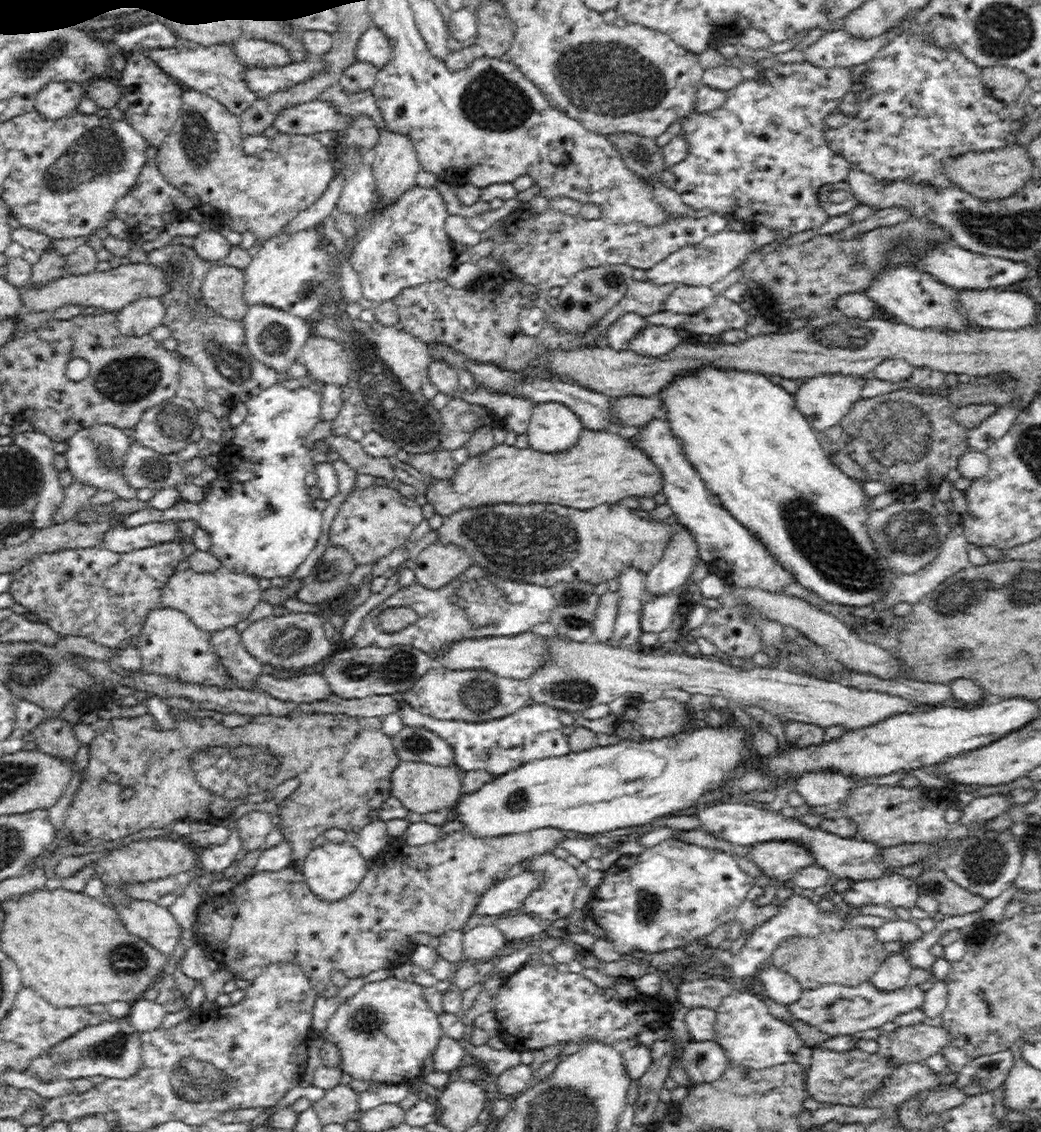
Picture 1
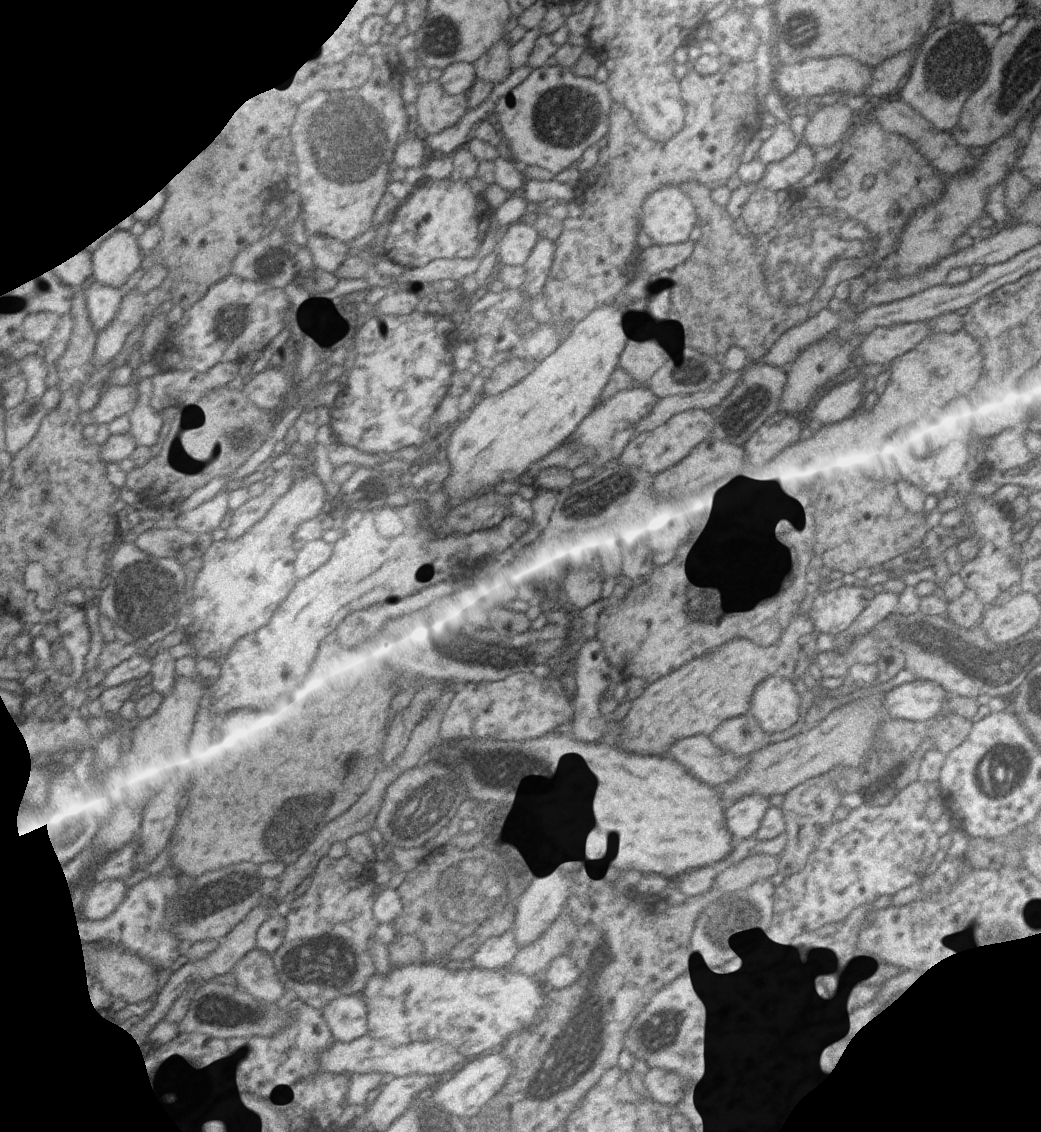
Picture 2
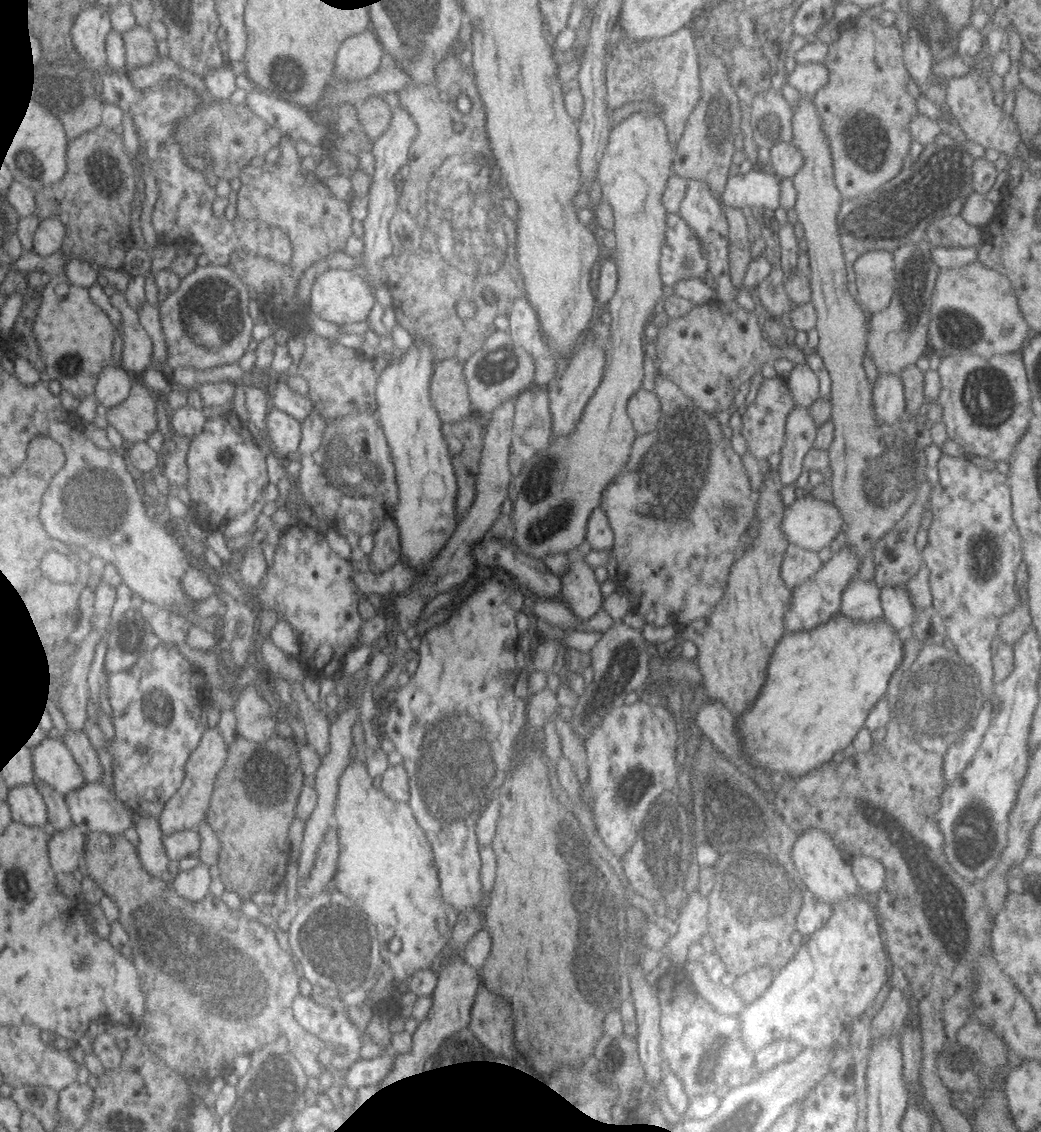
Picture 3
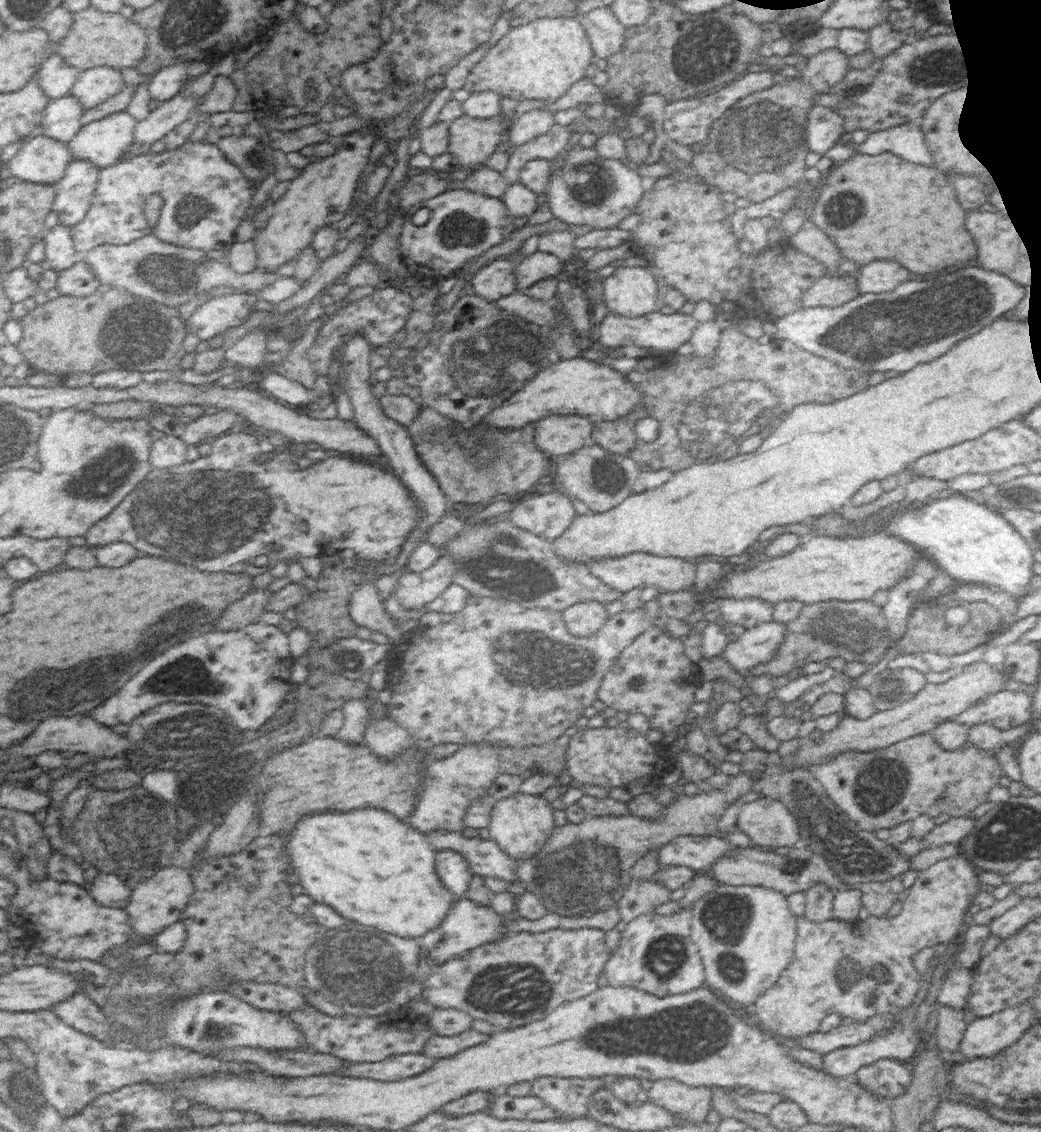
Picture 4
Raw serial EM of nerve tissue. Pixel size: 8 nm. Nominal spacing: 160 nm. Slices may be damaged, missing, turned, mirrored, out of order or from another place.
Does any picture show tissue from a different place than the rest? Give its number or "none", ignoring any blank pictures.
none

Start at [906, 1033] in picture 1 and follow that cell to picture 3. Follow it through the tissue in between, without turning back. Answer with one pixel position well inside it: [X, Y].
[185, 812]

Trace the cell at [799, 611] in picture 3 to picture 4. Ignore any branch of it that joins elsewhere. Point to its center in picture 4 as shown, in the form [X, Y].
[484, 858]

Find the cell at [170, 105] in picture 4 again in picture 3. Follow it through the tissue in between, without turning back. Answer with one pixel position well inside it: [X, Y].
[78, 741]

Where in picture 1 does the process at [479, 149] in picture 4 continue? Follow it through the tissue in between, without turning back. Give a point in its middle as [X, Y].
[462, 1104]

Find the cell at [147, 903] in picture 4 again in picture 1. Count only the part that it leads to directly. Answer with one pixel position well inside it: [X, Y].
[823, 399]

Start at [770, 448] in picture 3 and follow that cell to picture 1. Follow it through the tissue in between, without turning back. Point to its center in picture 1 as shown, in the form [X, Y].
[439, 464]

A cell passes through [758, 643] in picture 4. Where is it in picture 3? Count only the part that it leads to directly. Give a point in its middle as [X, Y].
[704, 214]

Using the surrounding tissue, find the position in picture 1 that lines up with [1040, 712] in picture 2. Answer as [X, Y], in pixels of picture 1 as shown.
[330, 264]

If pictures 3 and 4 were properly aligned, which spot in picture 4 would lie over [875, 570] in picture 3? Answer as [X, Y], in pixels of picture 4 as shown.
[477, 884]

